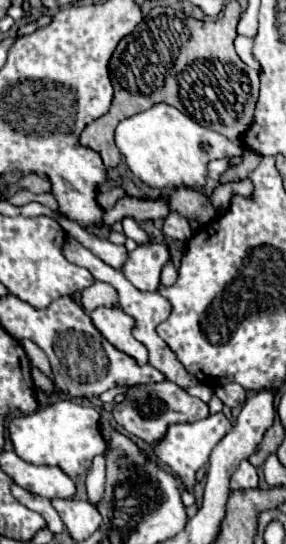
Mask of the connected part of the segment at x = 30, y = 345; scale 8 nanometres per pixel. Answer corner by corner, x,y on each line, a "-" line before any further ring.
22,339
20,345
24,347
26,355
30,357
30,363
32,363
34,367
38,367
42,373
46,373
48,377
52,377
52,369
50,369
50,363
48,363
46,353
44,353
34,341
28,341
28,339

